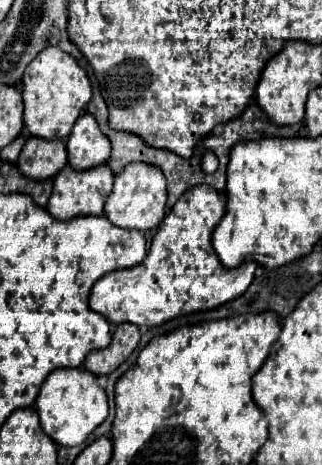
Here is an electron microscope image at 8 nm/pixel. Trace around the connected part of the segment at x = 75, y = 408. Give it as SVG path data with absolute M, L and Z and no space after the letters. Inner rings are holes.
M55 369L41 385L35 411L39 413L39 421L47 437L51 437L61 447L73 447L81 445L89 433L107 419L109 405L105 389L99 387L93 373L85 369Z

